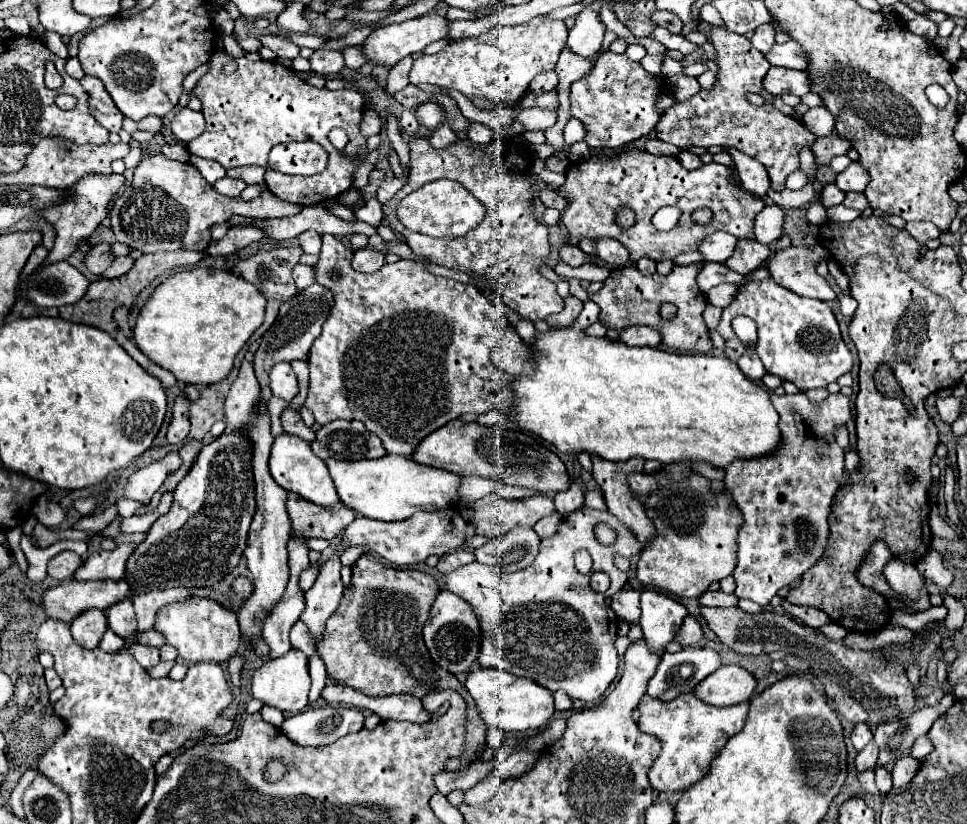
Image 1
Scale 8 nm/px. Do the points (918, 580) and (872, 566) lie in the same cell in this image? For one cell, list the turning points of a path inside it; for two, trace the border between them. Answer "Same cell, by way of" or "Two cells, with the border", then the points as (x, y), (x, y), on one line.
Two cells, with the border (894, 557), (886, 563), (882, 573), (888, 585), (901, 596)

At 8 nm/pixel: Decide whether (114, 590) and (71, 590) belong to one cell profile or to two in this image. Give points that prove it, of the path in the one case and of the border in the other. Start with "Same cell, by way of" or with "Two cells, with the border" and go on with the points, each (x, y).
Same cell, by way of (92, 600)

